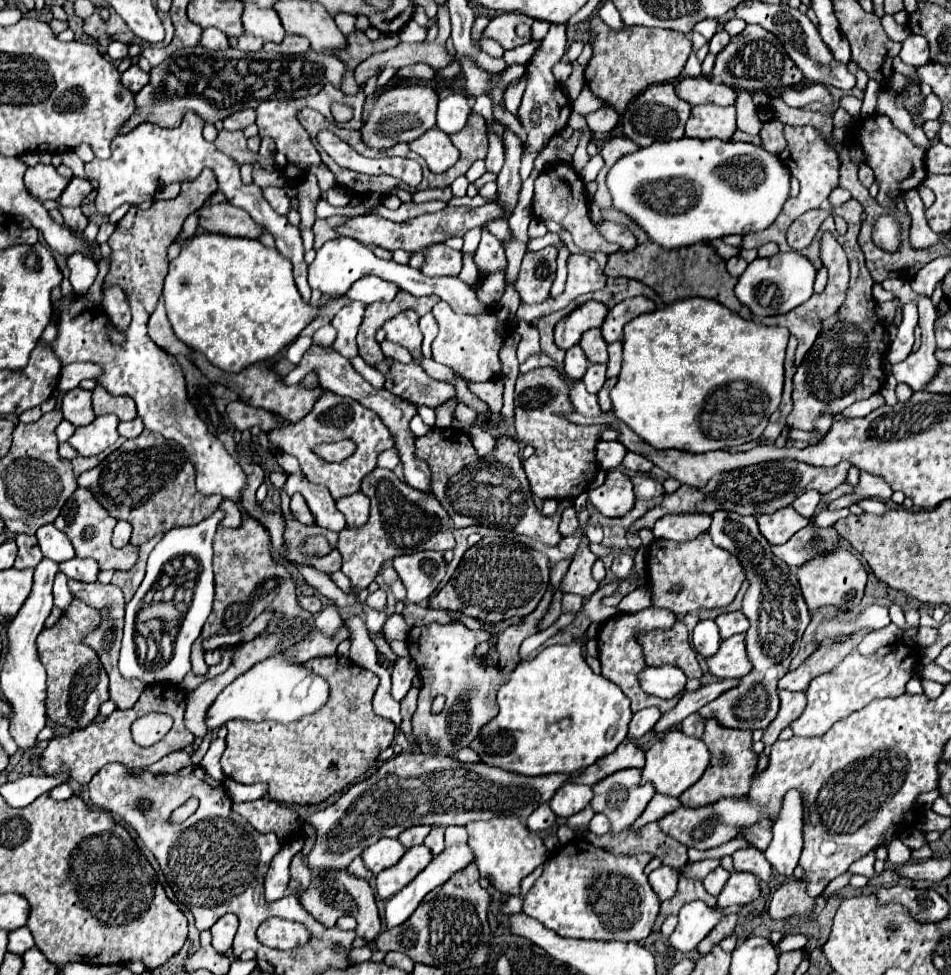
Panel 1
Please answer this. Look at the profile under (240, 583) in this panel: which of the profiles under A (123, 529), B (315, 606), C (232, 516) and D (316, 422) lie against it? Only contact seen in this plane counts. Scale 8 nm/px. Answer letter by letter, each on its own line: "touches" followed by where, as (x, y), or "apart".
A: apart
B: touches (299, 604)
C: touches (232, 528)
D: apart

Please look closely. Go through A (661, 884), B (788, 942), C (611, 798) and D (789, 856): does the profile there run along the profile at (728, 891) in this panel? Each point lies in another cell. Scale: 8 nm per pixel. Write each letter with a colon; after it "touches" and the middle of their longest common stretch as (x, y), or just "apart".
A: apart
B: apart
C: apart
D: apart

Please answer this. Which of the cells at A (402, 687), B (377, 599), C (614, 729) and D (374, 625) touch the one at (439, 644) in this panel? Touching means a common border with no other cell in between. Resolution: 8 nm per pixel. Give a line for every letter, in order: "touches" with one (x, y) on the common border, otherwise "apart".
A: touches (415, 663)
B: apart
C: touches (493, 716)
D: apart

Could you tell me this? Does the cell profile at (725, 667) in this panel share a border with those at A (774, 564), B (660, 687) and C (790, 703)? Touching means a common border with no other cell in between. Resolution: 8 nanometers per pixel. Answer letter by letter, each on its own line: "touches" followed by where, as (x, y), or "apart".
A: touches (748, 658)
B: apart
C: apart

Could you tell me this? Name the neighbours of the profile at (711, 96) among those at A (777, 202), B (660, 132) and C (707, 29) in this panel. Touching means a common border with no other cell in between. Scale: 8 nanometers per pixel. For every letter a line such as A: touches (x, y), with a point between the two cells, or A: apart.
A: apart
B: touches (680, 97)
C: apart

